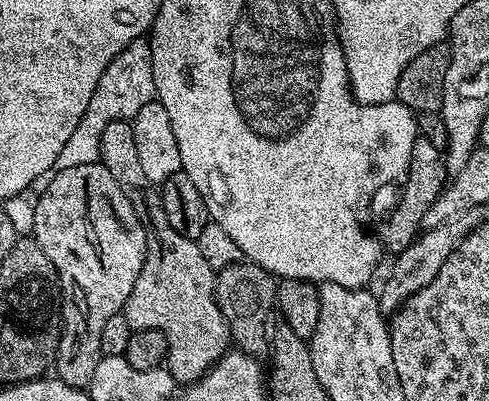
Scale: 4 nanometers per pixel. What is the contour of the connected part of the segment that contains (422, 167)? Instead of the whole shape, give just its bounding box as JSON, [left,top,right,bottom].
[377,134,449,254]

